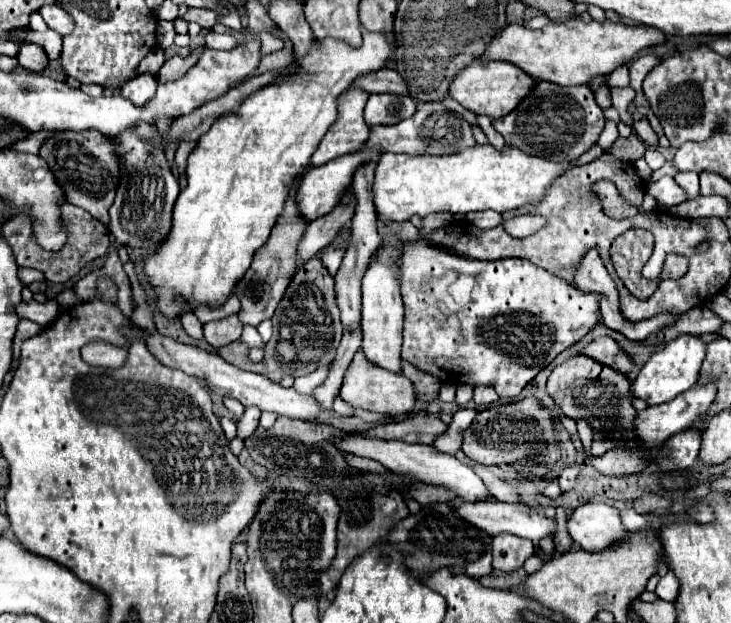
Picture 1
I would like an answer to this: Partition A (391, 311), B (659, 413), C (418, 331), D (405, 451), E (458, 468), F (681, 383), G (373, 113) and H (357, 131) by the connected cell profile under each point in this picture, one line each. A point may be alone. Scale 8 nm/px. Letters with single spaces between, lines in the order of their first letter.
A
B
C
D E
F
G
H

